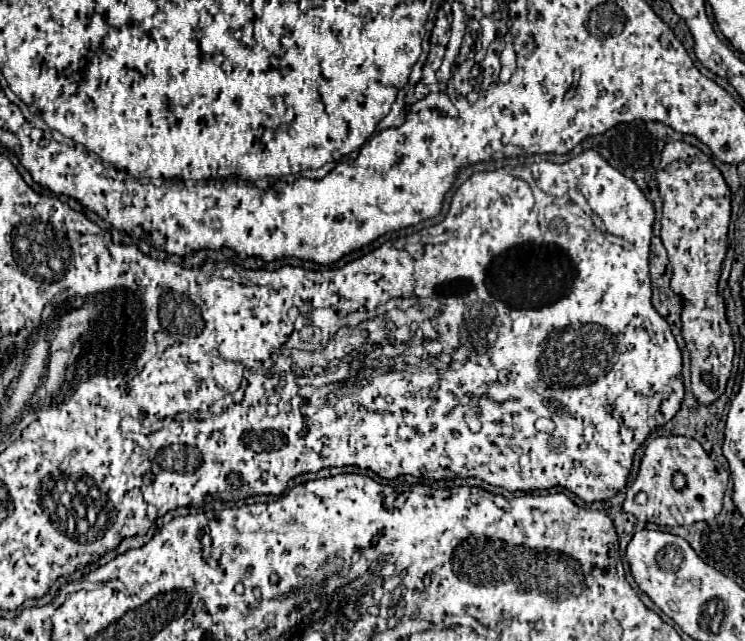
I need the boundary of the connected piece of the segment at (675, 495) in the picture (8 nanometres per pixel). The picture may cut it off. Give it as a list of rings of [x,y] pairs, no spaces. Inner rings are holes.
[[[659,436],[645,448],[639,474],[631,486],[631,506],[645,506],[647,520],[663,520],[663,526],[685,526],[701,520],[713,520],[721,512],[727,480],[729,472],[721,464],[713,462],[697,440],[687,436]],[[675,472],[681,472],[687,478],[687,486],[681,490],[675,490],[673,486]],[[639,492],[647,494],[645,504],[635,502]]]

